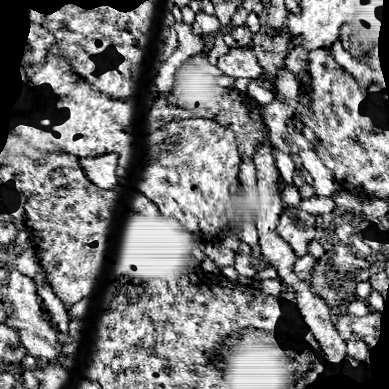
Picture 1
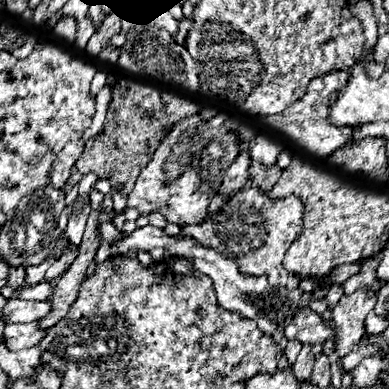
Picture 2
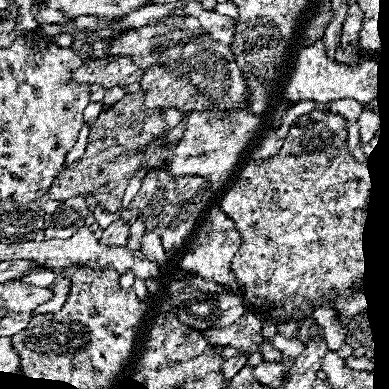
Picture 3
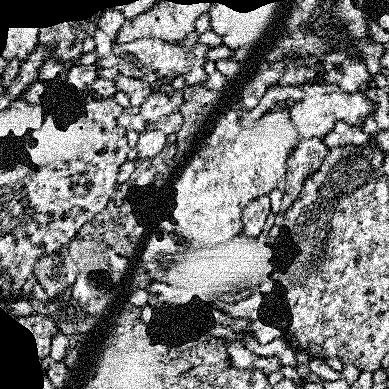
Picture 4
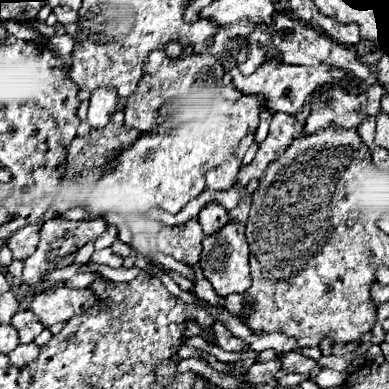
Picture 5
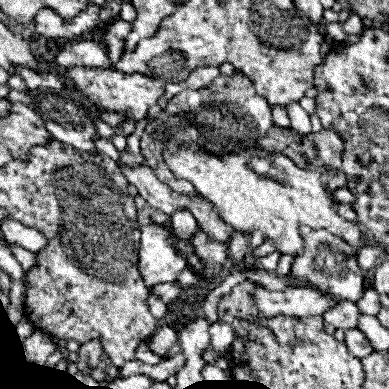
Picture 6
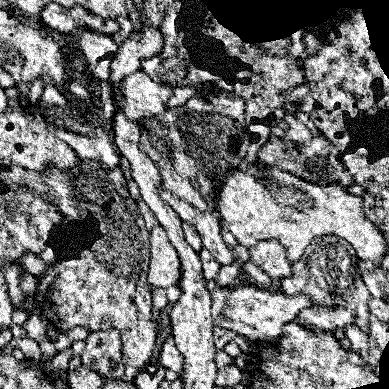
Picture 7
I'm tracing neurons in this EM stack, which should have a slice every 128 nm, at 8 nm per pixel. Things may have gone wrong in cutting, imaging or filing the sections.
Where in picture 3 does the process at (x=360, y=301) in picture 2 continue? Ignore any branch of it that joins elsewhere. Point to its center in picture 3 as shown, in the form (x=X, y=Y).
(x=301, y=376)

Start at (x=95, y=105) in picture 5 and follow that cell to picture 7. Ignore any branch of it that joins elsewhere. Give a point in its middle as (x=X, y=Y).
(x=299, y=133)

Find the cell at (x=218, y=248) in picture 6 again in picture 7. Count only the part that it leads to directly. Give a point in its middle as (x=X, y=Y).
(x=210, y=268)

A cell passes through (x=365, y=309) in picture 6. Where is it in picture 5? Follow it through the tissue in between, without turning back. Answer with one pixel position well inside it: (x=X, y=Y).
(x=7, y=304)

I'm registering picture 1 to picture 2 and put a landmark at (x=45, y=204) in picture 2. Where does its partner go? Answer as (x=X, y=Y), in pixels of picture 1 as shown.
(x=348, y=218)

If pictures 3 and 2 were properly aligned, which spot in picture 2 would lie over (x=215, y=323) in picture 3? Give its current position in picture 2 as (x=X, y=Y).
(x=270, y=318)

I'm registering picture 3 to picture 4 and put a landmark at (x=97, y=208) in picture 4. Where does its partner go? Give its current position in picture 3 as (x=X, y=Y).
(x=61, y=168)

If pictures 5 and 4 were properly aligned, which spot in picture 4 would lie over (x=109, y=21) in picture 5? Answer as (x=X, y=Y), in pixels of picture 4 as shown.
(x=142, y=69)

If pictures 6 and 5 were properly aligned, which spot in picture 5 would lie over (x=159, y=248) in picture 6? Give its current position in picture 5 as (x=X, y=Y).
(x=227, y=253)

